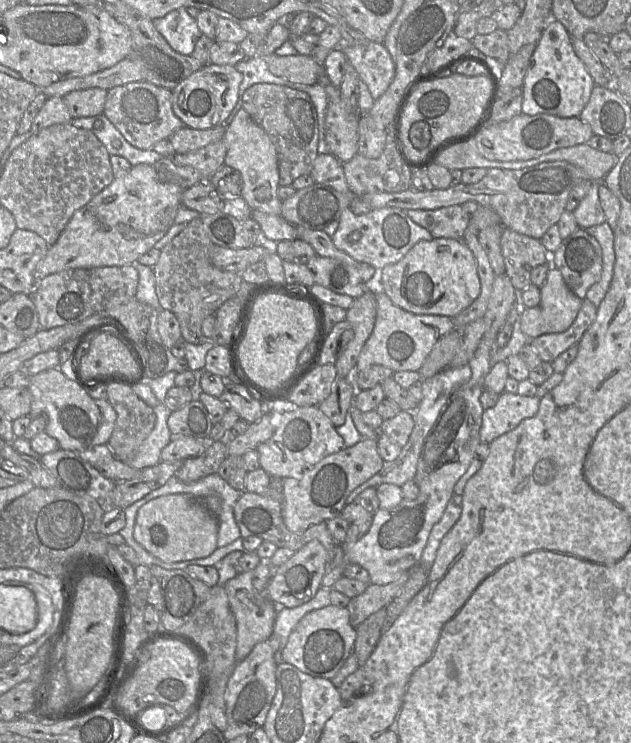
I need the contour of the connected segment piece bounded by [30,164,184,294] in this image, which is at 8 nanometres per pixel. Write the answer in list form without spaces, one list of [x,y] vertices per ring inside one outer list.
[[[153,165],[132,166],[127,174],[115,177],[109,186],[73,214],[57,241],[38,262],[30,290],[34,294],[46,276],[63,270],[136,263],[173,226],[183,192],[175,184],[161,182]]]

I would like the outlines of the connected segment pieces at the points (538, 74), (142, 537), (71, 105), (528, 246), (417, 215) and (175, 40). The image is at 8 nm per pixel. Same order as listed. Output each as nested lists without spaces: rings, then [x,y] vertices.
[[[557,20],[549,21],[537,42],[521,87],[522,114],[579,117],[590,99],[594,86],[591,75],[574,51],[572,38],[566,28]]]
[[[193,494],[157,497],[137,511],[133,537],[154,557],[175,563],[210,556],[217,546],[218,520]]]
[[[89,88],[75,90],[62,98],[72,118],[94,117],[103,114],[108,90]]]
[[[504,229],[501,235],[501,250],[506,275],[514,288],[523,291],[532,285],[530,274],[537,266],[550,261],[550,252],[539,239]]]
[[[460,205],[437,210],[409,210],[407,216],[428,230],[433,238],[462,240],[470,223],[470,215]]]
[[[175,9],[161,18],[153,20],[155,29],[176,52],[191,56],[195,43],[202,35],[196,20],[185,11]]]

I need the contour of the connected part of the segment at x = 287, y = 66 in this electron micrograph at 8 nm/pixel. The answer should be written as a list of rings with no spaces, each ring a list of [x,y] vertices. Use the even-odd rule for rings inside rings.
[[[272,53],[263,58],[274,75],[293,83],[313,85],[323,73],[323,65],[311,56]]]

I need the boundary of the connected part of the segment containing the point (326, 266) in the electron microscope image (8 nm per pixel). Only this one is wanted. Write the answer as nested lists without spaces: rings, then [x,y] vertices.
[[[318,255],[310,259],[306,266],[313,273],[315,284],[352,298],[369,292],[367,282],[376,273],[376,268],[366,263],[348,265]]]

